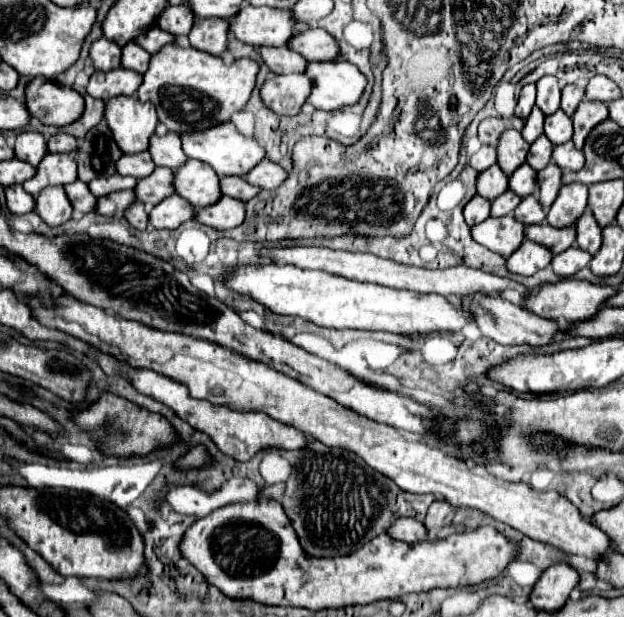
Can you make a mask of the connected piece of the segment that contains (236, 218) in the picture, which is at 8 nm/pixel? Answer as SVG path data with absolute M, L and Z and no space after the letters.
M222 196L222 200L218 200L218 204L210 204L210 208L198 210L198 216L194 216L194 218L204 226L212 226L218 230L230 230L230 228L242 224L244 202L230 198L230 196Z

